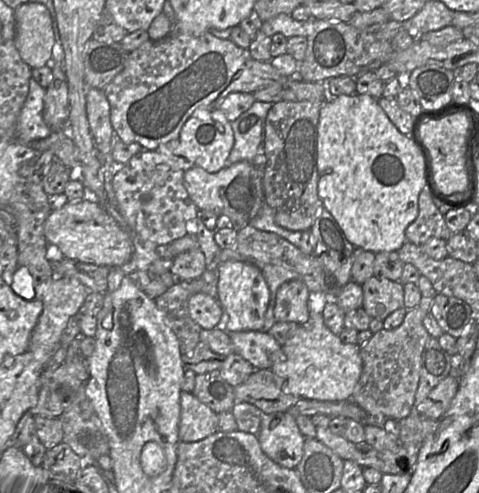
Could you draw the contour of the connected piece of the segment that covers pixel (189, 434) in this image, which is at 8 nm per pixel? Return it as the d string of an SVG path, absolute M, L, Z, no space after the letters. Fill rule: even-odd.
M192 393L180 394L180 442L197 442L217 432L217 415Z

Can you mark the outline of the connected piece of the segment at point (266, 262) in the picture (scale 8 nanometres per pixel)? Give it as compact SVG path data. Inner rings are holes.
M246 225L237 230L235 245L230 249L220 250L220 252L219 259L222 262L231 259L230 261L253 264L263 274L270 290L270 302L265 314L264 325L261 329L263 332L268 332L276 322L274 307L277 292L282 284L291 280L300 280L306 285L309 292L325 292L324 271L319 258L303 254L299 247L274 233L260 231L250 225Z

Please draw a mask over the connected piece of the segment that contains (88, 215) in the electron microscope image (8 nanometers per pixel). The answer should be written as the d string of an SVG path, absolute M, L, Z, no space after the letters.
M94 198L67 202L51 211L44 223L47 243L56 247L66 259L107 267L123 267L133 254L131 237Z

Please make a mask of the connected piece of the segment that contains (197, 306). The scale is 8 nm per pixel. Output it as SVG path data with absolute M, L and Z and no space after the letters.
M204 293L194 294L188 300L188 309L191 319L202 331L222 326L224 311L217 299Z

